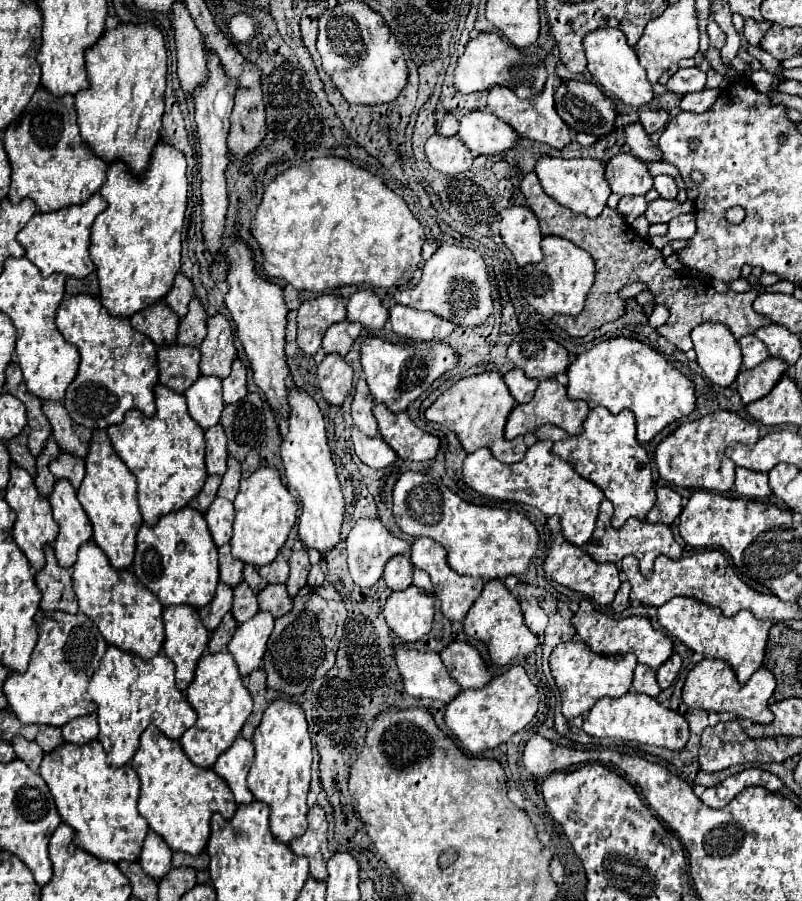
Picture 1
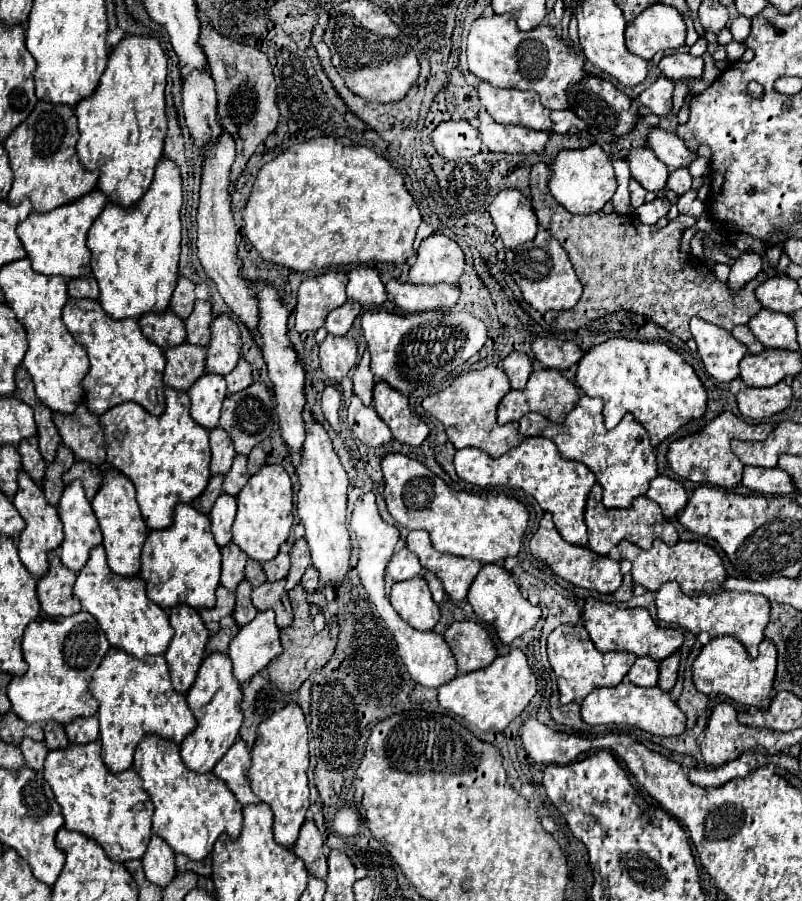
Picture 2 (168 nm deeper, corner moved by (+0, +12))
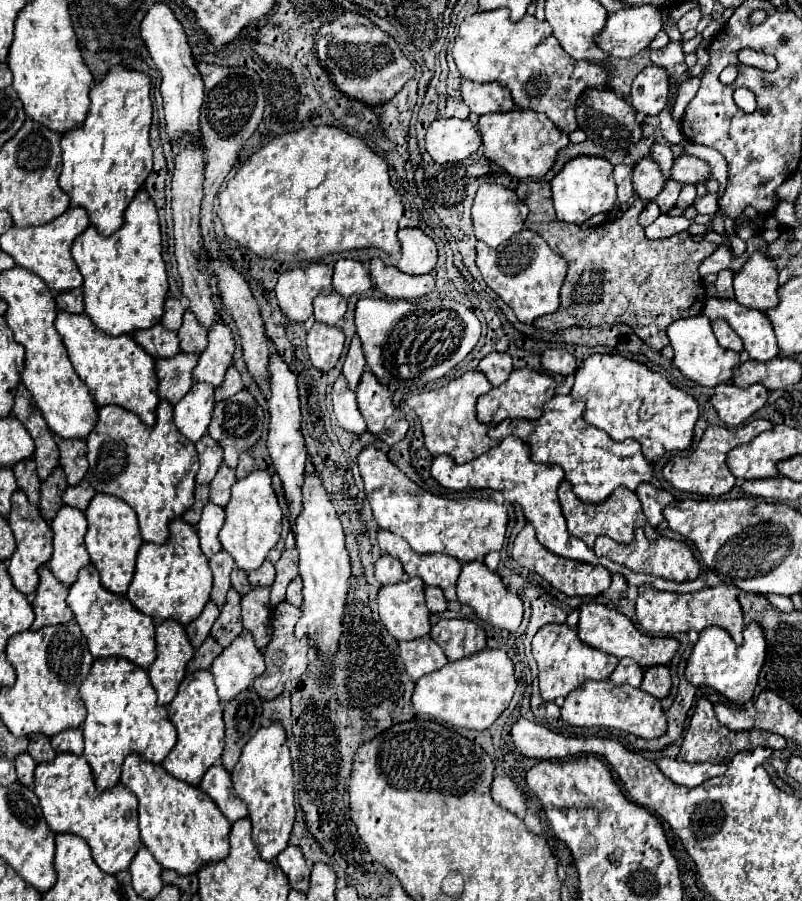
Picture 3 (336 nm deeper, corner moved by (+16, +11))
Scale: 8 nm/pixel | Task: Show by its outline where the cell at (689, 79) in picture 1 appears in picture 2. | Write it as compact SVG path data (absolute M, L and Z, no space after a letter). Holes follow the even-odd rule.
M690 52L666 54L658 66L662 74L672 80L680 80L684 76L700 76L704 72L704 60L692 56Z

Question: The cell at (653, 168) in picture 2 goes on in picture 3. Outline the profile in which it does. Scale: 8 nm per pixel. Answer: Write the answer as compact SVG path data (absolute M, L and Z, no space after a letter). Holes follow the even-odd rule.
M642 157L632 167L632 185L634 195L642 201L652 201L664 187L666 179L662 177L658 165L650 157Z

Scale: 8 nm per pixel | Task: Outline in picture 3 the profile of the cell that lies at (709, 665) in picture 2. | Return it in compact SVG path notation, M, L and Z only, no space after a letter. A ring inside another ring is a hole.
M750 623L744 629L744 643L740 647L734 645L730 635L724 633L720 627L708 627L700 633L692 649L692 655L686 663L684 675L694 687L700 685L712 687L718 693L722 693L728 701L736 705L744 705L754 695L754 687L758 683L758 673L764 665L764 657L766 657L766 639L758 623Z

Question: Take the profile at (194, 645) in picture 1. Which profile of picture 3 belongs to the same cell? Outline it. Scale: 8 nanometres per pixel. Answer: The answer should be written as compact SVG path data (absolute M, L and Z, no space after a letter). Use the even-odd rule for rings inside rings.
M172 619L162 621L156 627L156 651L158 655L148 669L148 675L158 695L158 703L168 705L186 675L186 663L194 655L194 647L190 645L184 625Z

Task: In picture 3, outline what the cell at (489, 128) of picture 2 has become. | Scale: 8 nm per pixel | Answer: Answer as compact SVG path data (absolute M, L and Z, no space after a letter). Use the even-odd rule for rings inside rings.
M514 109L508 113L488 113L478 119L478 131L486 159L504 167L512 177L540 179L554 163L558 149L568 145L568 135L562 133L544 113Z

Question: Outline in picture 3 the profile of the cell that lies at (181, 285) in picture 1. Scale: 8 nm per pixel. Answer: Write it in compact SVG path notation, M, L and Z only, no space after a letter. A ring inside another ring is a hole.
M166 297L164 301L164 315L162 315L162 325L166 329L172 329L172 331L178 331L180 323L182 323L182 315L184 315L184 307L182 307L182 301L176 299L176 297Z

